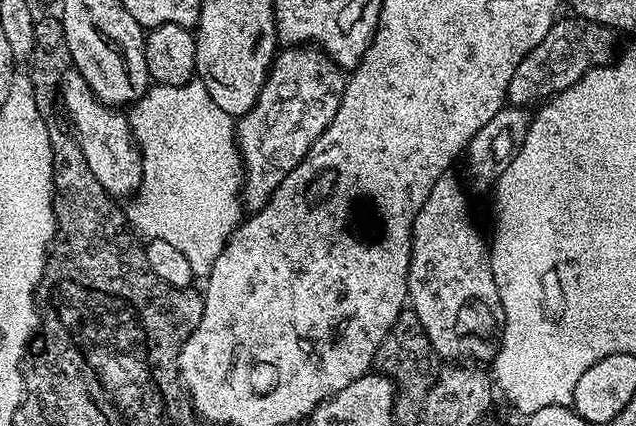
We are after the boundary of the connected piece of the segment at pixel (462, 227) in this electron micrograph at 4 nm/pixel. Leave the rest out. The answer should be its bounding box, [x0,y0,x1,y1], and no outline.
[407,175,505,363]

